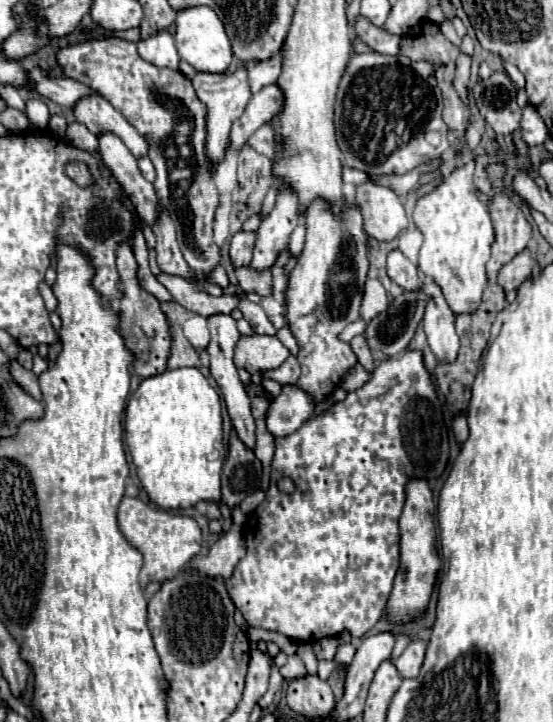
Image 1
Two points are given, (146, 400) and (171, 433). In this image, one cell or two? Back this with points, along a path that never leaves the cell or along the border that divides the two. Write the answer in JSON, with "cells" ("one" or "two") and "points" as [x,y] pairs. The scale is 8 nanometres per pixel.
{"cells":"one","points":[[152,400]]}

